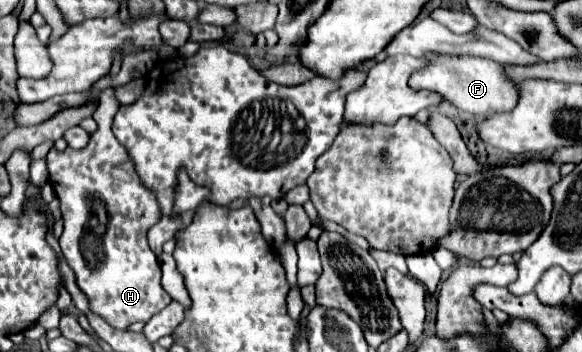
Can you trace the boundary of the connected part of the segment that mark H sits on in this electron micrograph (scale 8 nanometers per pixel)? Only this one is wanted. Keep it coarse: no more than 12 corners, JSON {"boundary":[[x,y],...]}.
{"boundary":[[111,132],[47,154],[77,286],[113,328],[169,306],[157,196]]}

